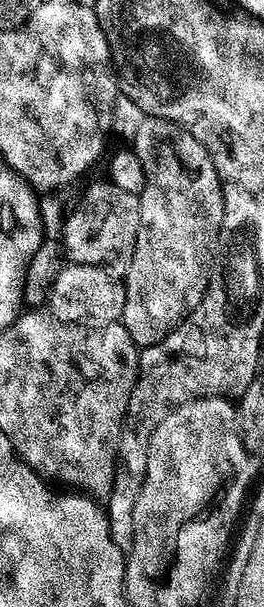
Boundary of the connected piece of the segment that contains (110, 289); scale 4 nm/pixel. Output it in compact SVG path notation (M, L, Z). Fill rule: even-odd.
M74 265L58 268L53 286L49 288L47 309L65 325L99 329L103 325L116 325L123 315L124 284L108 269L100 265Z

